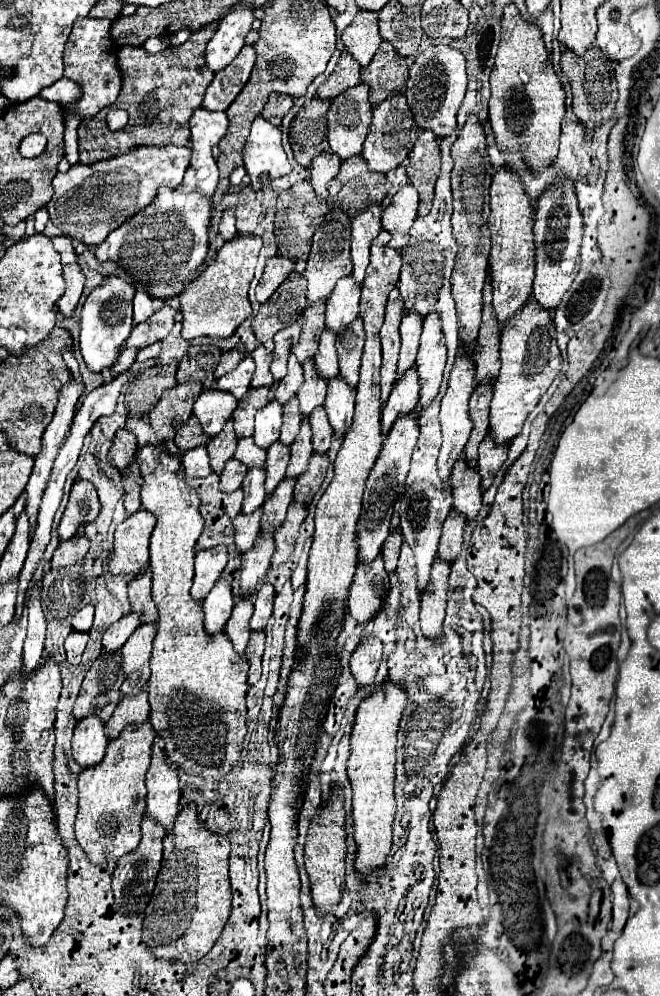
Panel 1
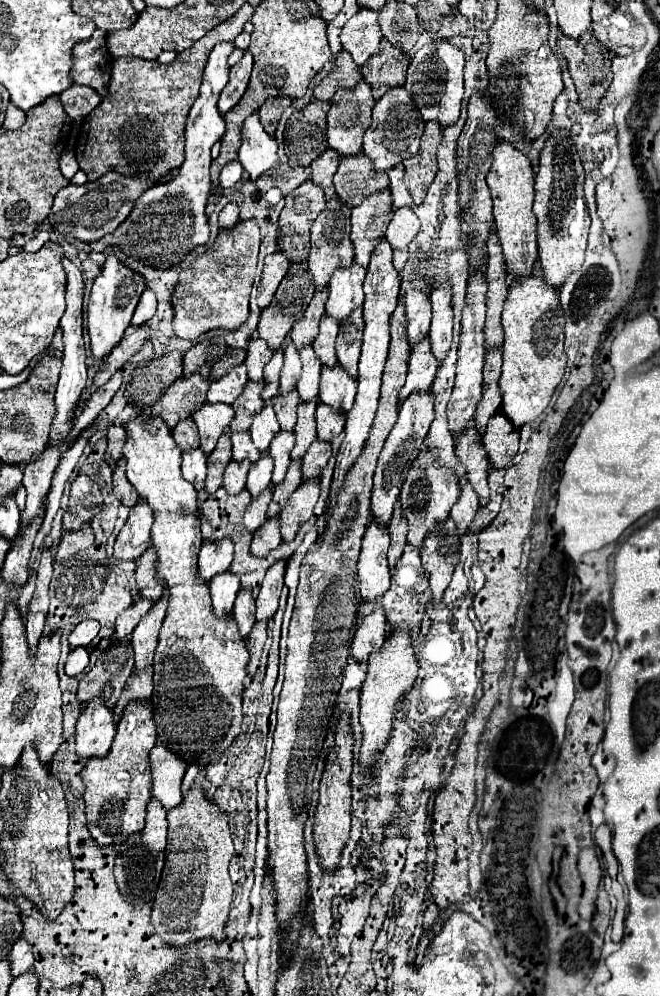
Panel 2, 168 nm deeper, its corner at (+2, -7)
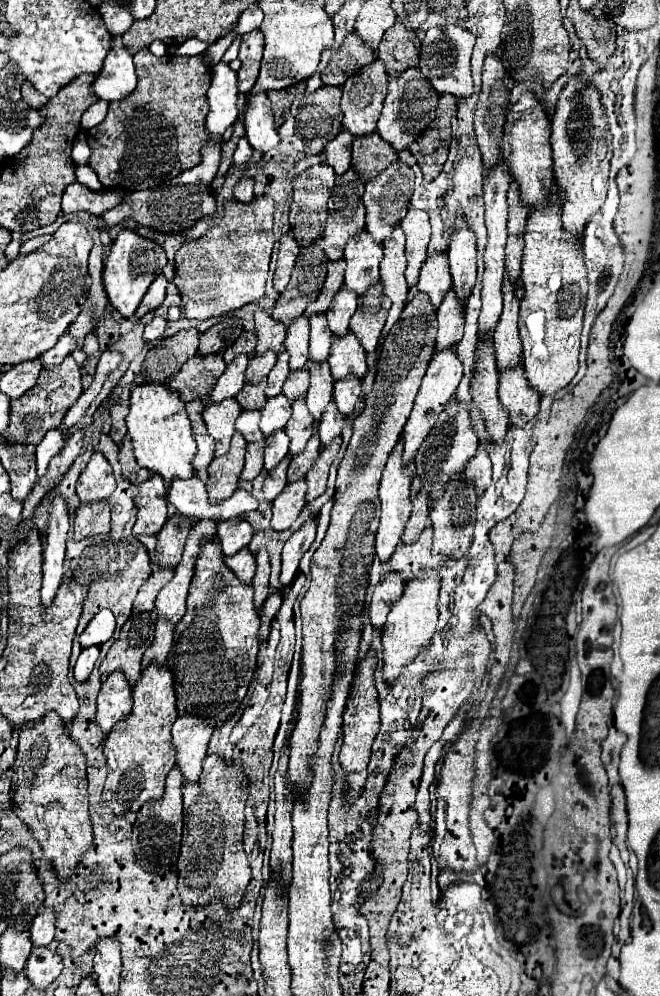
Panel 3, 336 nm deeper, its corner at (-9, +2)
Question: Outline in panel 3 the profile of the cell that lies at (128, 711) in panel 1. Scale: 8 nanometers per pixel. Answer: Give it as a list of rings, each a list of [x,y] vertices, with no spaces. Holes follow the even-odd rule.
[[[160,618],[156,622],[156,634],[154,634],[154,642],[152,646],[144,652],[144,662],[142,666],[150,666],[150,664],[164,664],[166,656],[172,648],[172,634],[174,634],[174,626],[166,620]]]

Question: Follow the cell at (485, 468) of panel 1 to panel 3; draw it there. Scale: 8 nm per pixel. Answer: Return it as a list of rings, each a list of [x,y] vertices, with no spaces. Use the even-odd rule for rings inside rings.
[[[522,362],[500,374],[500,402],[510,414],[510,424],[526,426],[534,422],[540,408],[540,394],[528,384]]]

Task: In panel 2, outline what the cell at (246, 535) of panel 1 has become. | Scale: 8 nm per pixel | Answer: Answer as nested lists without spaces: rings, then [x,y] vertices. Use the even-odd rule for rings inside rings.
[[[271,489],[265,491],[265,495],[261,495],[261,499],[255,499],[249,503],[247,511],[245,511],[245,517],[243,517],[243,523],[247,527],[247,531],[255,533],[263,523],[265,523],[265,513],[267,513],[267,507],[271,503]]]

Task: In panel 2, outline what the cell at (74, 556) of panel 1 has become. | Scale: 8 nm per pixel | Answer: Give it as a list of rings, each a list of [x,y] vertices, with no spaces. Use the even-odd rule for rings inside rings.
[[[89,525],[81,527],[79,531],[65,533],[63,539],[59,541],[59,549],[55,553],[55,561],[57,563],[63,563],[69,557],[73,557],[75,553],[79,553],[79,551],[91,547],[91,545],[93,545],[93,533],[91,533],[91,527]]]

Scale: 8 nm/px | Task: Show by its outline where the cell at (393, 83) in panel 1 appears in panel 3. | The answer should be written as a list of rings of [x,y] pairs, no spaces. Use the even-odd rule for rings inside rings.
[[[400,20],[384,34],[378,56],[386,64],[388,76],[396,78],[404,70],[418,66],[418,50],[420,50],[420,38],[414,30],[408,30]]]

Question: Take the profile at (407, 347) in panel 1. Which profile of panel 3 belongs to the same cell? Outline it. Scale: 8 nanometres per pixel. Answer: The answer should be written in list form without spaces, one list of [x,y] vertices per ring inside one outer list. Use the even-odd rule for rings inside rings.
[[[434,252],[428,256],[420,270],[420,280],[418,280],[418,290],[426,292],[432,300],[432,306],[438,308],[444,294],[452,286],[452,276],[450,276],[450,264],[448,264],[448,254],[446,252]]]

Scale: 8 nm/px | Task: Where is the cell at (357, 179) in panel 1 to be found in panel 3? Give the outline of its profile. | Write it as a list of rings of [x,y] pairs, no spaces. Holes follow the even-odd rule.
[[[378,132],[358,136],[354,140],[352,168],[366,180],[384,172],[396,158],[398,152],[386,140],[382,140]]]

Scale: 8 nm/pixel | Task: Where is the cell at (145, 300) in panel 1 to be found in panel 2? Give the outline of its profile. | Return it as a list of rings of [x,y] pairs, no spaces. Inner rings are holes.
[[[145,289],[143,295],[141,295],[141,299],[139,299],[139,305],[137,305],[137,309],[135,309],[135,315],[133,315],[131,325],[133,325],[133,327],[139,327],[139,325],[147,323],[147,321],[155,315],[155,309],[157,309],[155,293],[149,291],[149,289]]]

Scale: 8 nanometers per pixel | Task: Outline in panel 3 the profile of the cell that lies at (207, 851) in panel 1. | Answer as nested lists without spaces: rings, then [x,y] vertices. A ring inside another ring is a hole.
[[[218,754],[204,758],[204,770],[196,784],[184,782],[184,836],[178,858],[178,890],[184,906],[204,906],[220,898],[224,906],[236,908],[250,882],[250,866],[242,848],[244,834],[244,802],[248,798],[248,778],[242,762],[226,762]]]

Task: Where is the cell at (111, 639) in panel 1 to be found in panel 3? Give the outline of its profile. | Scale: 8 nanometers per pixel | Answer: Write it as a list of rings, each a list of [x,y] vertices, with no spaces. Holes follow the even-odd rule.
[[[160,568],[150,574],[150,578],[140,586],[138,596],[134,600],[134,610],[152,610],[158,592],[164,588],[164,584],[174,576],[172,568]]]

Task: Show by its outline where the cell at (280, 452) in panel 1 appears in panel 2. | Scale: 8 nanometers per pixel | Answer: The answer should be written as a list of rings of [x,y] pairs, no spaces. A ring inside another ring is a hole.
[[[281,431],[269,445],[269,455],[273,459],[273,485],[279,485],[285,479],[287,467],[291,463],[289,453],[295,445],[295,435],[291,431]]]

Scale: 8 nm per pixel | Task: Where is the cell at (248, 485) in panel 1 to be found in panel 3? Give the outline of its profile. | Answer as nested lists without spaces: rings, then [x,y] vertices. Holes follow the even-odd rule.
[[[284,430],[274,432],[266,438],[266,450],[264,450],[264,468],[270,472],[286,454],[288,454],[290,438]]]

